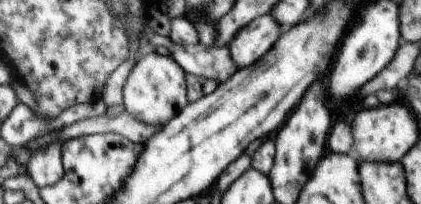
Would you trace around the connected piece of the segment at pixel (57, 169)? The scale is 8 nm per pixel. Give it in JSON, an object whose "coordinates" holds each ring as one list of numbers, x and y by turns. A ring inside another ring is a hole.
{"coordinates":[[63,141,49,143,46,147,34,150,36,153,26,164,26,172,38,188,57,184,64,177,61,147]]}

